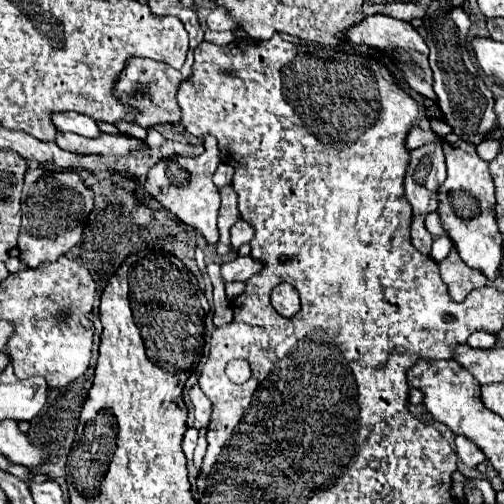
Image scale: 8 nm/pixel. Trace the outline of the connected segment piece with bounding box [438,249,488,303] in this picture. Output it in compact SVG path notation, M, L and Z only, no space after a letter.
M456 249L450 251L450 255L438 263L440 267L440 277L448 287L448 293L454 301L464 301L466 295L474 289L480 289L484 285L488 285L486 277L482 277L482 273L478 273L476 269L464 265L456 253Z

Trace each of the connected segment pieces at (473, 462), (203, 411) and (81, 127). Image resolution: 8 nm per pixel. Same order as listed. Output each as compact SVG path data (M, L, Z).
M456 437L456 453L468 467L476 467L480 461L486 459L482 449L478 449L474 441L468 441L468 437Z
M196 385L190 387L190 401L194 405L194 417L196 421L200 421L202 427L208 427L210 423L210 413L212 413L212 403L208 401L208 397L202 393L202 389Z
M56 113L52 115L52 121L58 131L72 131L82 137L98 137L102 131L98 129L98 123L82 113Z

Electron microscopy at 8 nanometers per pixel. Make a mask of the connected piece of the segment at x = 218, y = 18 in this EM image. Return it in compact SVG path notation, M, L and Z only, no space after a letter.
M214 7L208 15L208 27L214 31L232 31L240 25L232 21L232 17L228 17L228 11L224 7Z

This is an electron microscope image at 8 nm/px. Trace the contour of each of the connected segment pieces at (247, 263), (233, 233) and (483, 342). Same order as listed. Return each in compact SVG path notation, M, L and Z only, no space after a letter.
M234 257L228 263L222 263L222 281L230 283L230 281L246 281L252 275L262 271L262 263L254 261L252 257Z
M238 219L238 221L230 227L230 245L232 245L232 249L242 247L244 243L250 243L250 239L252 239L252 227L250 227L246 221Z
M478 331L468 337L468 345L472 349L490 349L490 347L494 347L494 343L496 343L496 335L486 333L486 331Z

